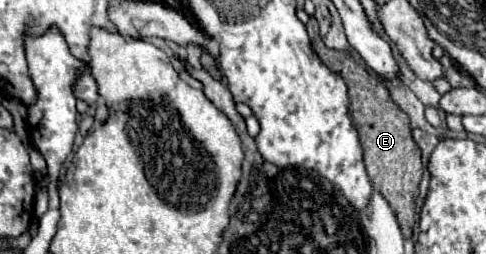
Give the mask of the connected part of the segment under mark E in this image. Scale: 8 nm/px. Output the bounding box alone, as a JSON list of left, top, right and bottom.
[307,17,421,237]

